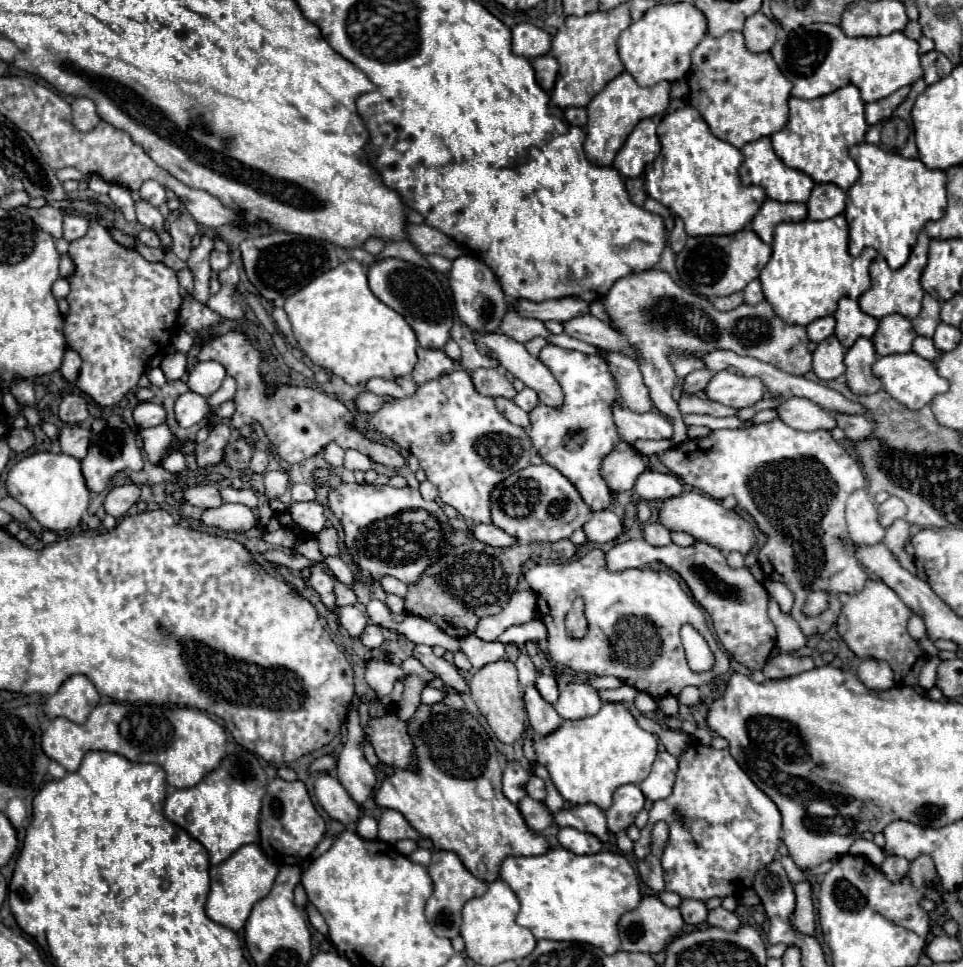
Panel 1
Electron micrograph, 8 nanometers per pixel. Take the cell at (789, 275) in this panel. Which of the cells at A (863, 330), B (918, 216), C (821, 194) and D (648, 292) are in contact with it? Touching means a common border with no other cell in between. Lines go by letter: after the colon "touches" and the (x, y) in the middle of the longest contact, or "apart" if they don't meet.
A: touches (843, 297)
B: touches (848, 241)
C: touches (824, 219)
D: touches (780, 316)

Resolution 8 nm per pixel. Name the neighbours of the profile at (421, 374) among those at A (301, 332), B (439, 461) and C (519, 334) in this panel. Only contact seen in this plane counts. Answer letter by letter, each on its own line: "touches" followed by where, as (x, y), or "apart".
A: touches (416, 360)
B: touches (438, 376)
C: apart

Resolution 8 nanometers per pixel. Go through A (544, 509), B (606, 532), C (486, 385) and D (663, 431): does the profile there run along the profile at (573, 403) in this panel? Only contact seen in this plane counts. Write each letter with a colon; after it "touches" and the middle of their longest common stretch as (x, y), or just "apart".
A: touches (570, 483)
B: touches (602, 509)
C: apart
D: touches (614, 421)

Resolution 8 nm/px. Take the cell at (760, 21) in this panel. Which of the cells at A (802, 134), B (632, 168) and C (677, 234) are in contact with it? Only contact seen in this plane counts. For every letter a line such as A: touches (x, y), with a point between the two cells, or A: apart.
A: apart
B: apart
C: apart

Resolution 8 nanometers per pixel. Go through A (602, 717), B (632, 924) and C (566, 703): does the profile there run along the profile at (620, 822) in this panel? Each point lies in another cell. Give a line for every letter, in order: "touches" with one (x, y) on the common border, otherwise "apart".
A: touches (616, 790)
B: apart
C: apart

